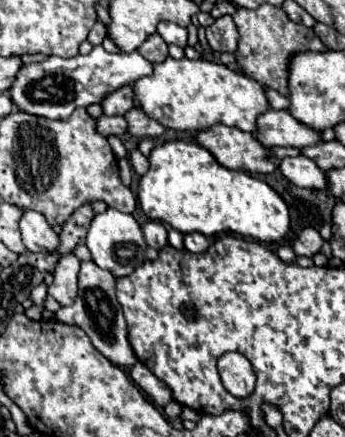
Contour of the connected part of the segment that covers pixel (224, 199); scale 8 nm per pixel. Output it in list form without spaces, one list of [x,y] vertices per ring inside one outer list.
[[[188,140],[164,142],[152,150],[150,170],[138,184],[138,204],[148,218],[168,222],[182,234],[232,232],[258,242],[276,242],[290,228],[288,206],[266,182],[224,168],[204,146]]]

